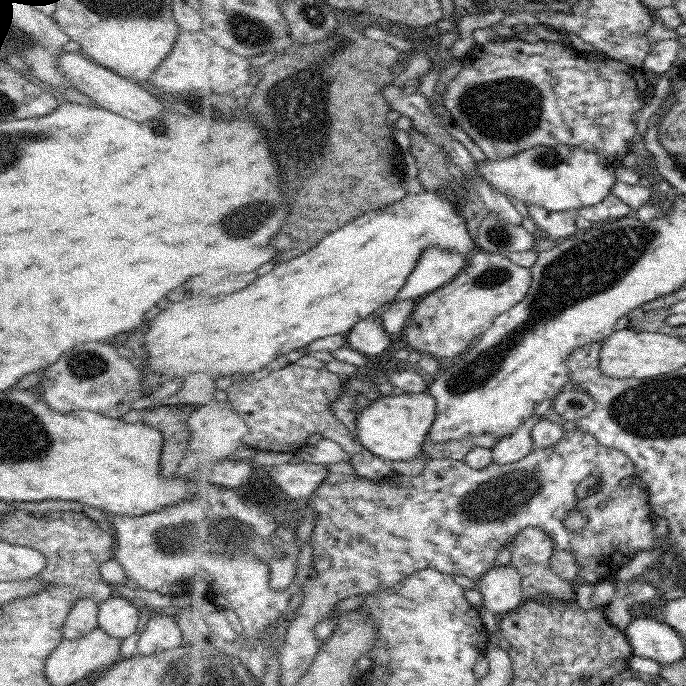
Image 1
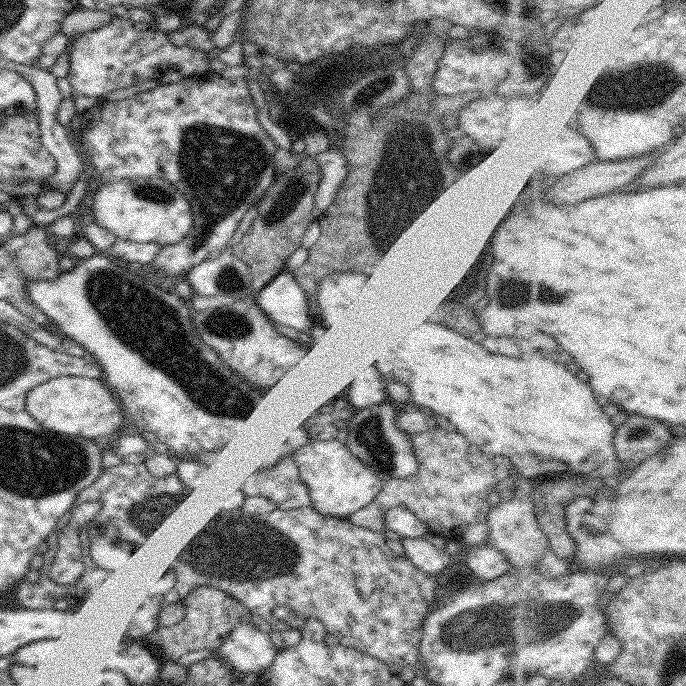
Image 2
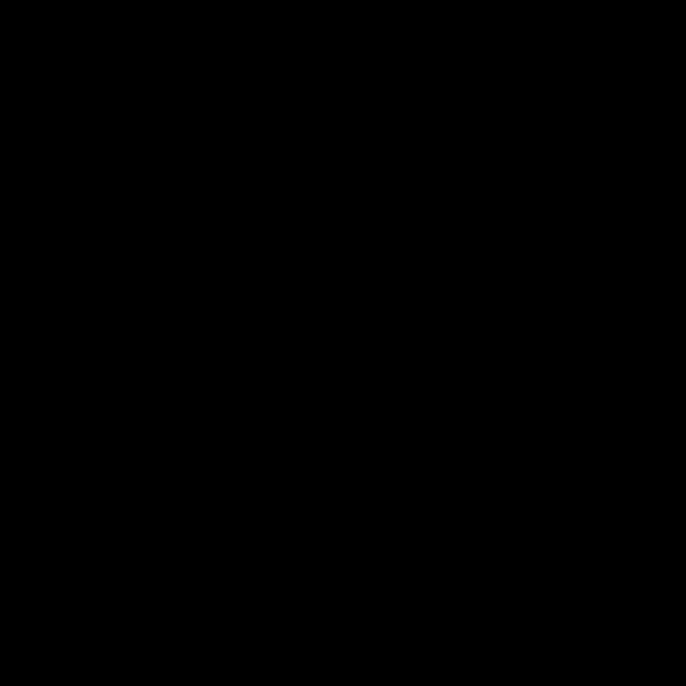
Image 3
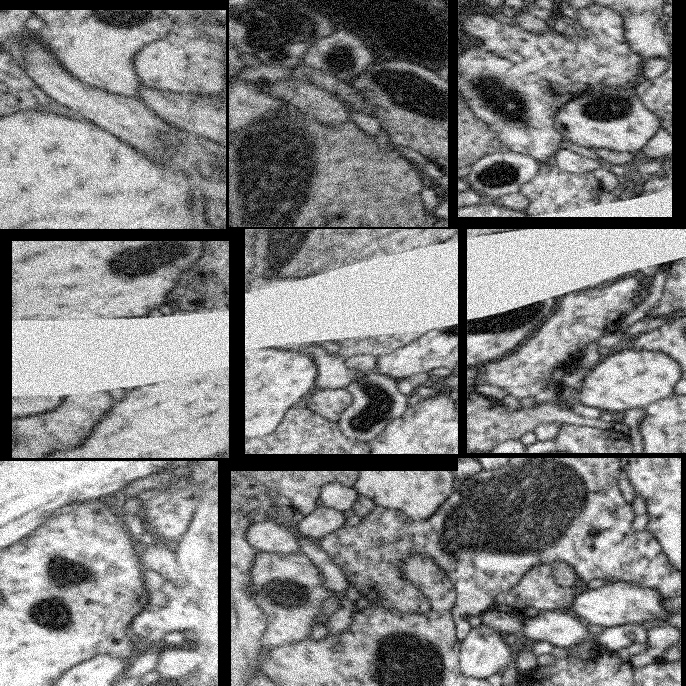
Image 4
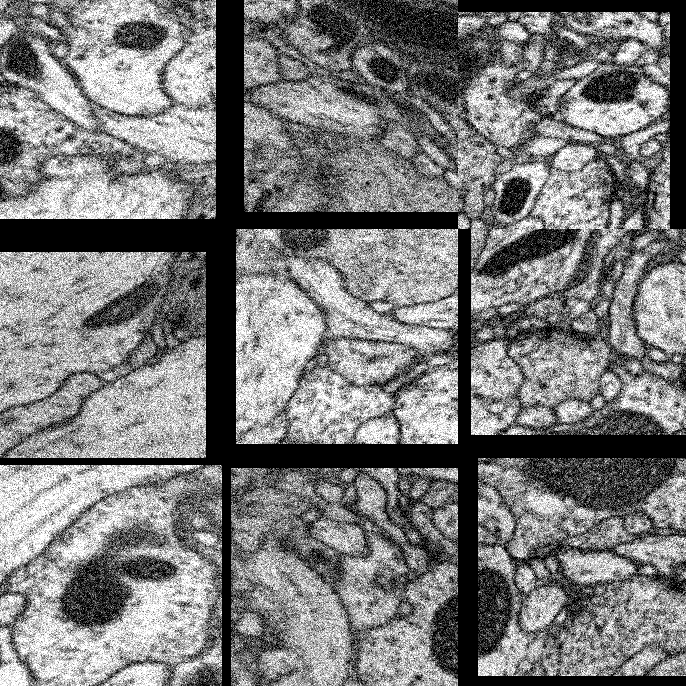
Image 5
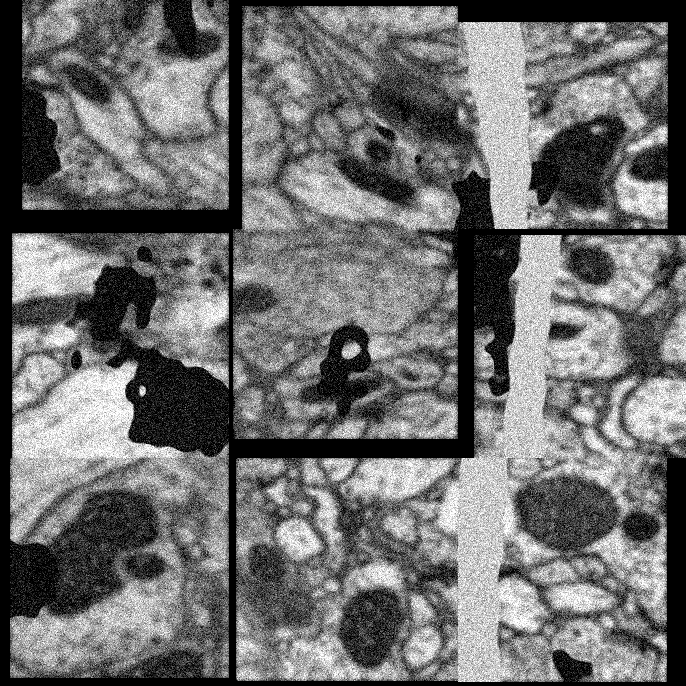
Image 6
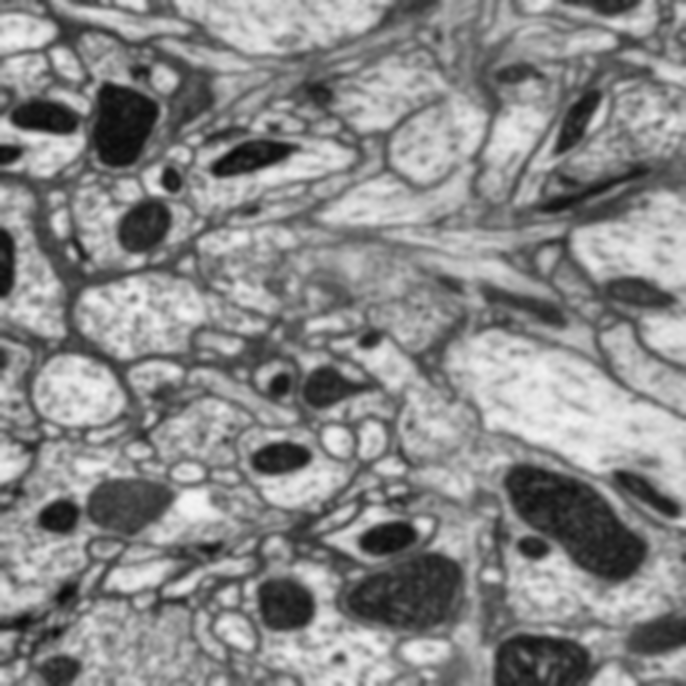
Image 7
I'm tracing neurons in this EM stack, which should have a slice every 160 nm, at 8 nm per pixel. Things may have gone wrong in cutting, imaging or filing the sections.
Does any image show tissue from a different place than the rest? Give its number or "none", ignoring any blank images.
none

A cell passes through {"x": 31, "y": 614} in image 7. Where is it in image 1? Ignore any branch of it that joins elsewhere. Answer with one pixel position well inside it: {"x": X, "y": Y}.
{"x": 453, "y": 521}

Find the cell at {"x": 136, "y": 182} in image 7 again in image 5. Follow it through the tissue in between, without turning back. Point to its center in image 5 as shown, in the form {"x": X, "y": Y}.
{"x": 573, "y": 157}

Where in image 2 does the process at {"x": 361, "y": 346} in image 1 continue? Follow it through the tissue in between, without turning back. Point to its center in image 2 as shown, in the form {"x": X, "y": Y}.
{"x": 366, "y": 392}

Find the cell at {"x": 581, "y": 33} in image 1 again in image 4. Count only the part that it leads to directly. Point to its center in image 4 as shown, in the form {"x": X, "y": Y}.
{"x": 641, "y": 8}

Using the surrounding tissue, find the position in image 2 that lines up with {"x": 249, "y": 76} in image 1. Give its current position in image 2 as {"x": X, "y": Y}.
{"x": 461, "y": 117}

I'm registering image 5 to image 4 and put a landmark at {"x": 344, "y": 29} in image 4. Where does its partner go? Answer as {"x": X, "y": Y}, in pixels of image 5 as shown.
{"x": 374, "y": 25}

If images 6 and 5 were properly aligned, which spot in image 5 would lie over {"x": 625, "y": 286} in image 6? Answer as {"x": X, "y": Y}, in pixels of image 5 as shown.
{"x": 585, "y": 214}

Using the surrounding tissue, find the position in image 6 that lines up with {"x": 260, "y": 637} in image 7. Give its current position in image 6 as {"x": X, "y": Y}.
{"x": 382, "y": 671}

